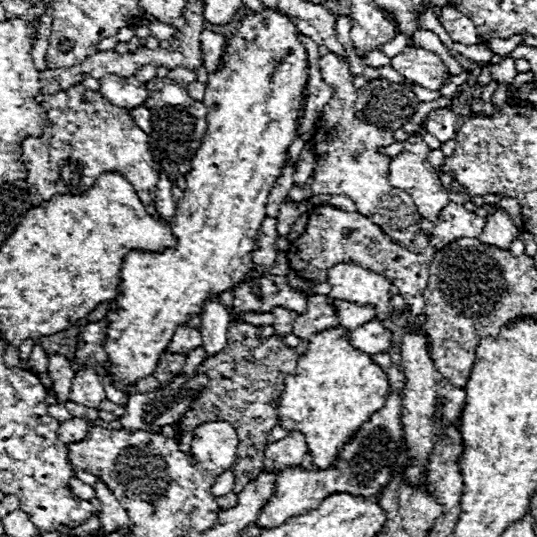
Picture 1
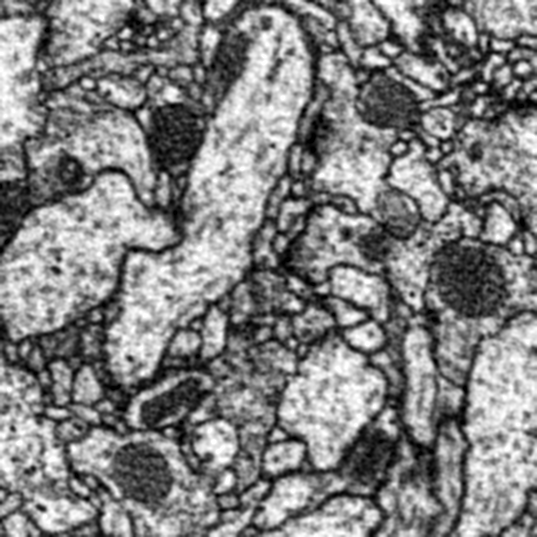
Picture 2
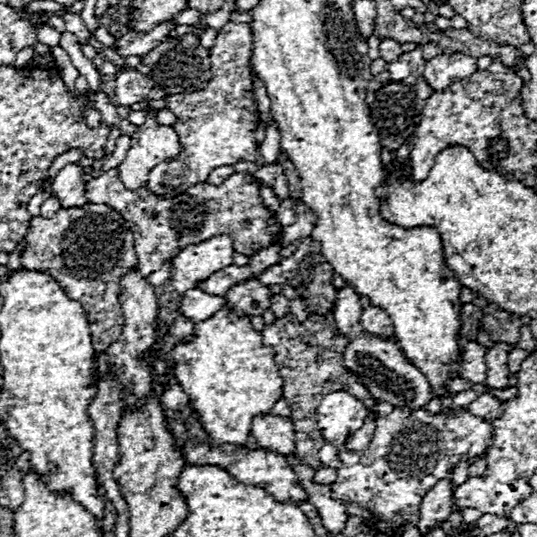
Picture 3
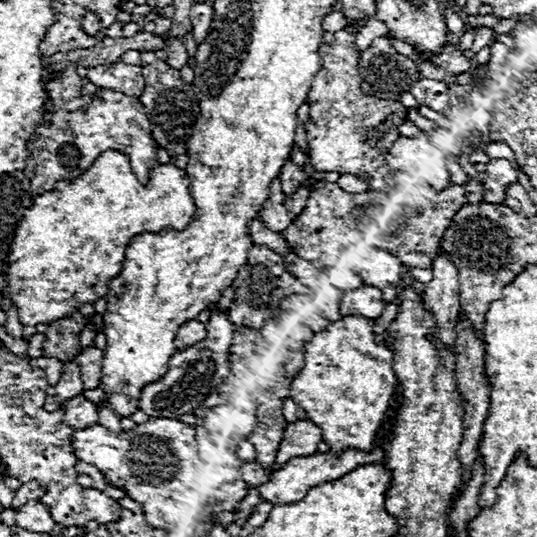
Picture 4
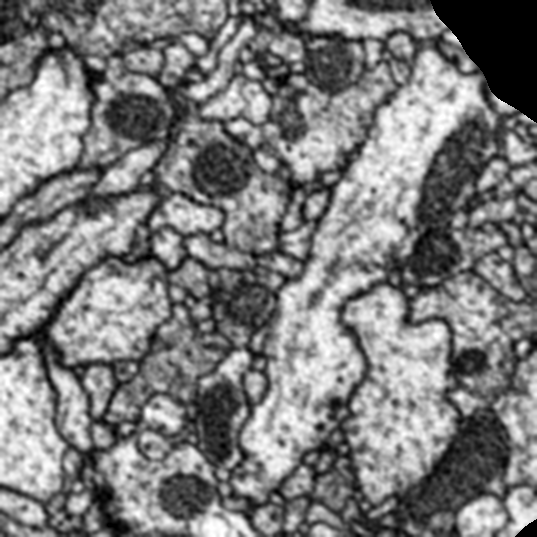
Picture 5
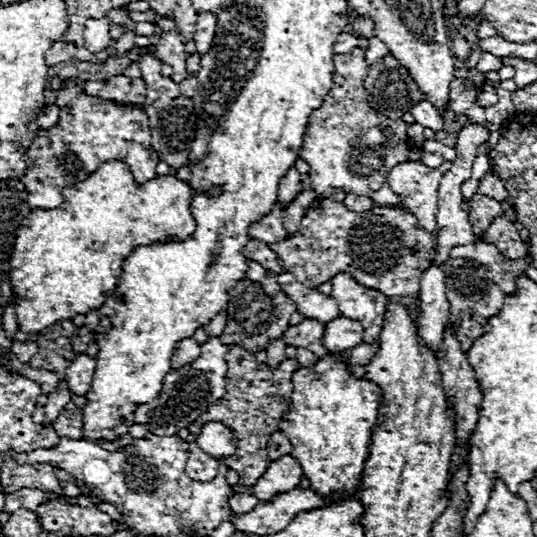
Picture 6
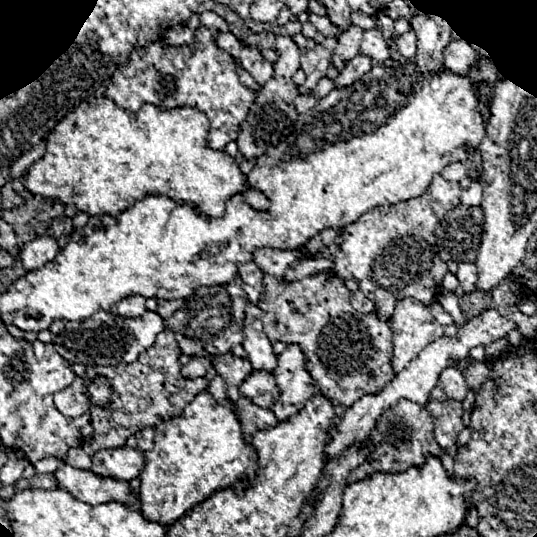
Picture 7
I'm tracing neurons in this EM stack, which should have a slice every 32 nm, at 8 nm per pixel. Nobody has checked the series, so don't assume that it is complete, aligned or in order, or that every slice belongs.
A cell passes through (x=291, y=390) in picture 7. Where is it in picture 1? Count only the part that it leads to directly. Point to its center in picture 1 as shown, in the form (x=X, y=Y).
(x=350, y=282)

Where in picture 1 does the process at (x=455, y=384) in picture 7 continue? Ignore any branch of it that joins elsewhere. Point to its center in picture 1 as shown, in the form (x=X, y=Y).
(x=499, y=231)

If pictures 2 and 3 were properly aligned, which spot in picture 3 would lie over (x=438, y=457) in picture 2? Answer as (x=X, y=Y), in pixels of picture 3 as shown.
(x=118, y=423)

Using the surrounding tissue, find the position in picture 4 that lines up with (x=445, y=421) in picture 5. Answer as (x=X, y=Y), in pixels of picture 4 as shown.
(x=41, y=212)

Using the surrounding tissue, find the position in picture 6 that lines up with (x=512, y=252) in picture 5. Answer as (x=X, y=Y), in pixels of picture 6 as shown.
(x=131, y=66)

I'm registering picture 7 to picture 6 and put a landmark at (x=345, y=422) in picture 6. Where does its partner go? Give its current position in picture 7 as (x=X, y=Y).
(x=208, y=461)

